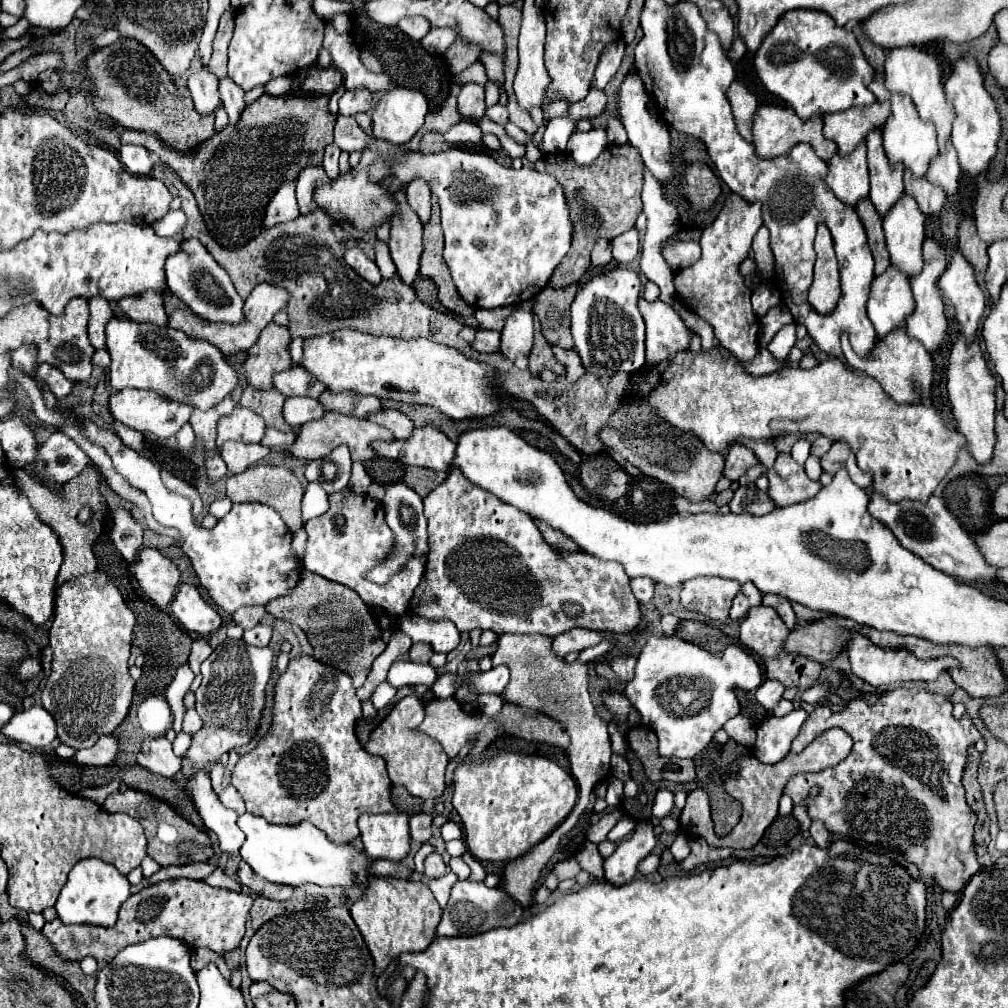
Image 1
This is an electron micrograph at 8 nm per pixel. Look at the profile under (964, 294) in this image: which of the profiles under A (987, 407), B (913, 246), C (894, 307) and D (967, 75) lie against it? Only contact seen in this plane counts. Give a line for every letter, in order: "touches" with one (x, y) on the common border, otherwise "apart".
A: touches (965, 339)
B: apart
C: apart
D: apart

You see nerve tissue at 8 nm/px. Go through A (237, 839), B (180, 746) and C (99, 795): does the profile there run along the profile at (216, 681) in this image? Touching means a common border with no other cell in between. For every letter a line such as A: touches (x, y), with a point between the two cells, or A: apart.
A: touches (200, 770)
B: touches (189, 745)
C: apart

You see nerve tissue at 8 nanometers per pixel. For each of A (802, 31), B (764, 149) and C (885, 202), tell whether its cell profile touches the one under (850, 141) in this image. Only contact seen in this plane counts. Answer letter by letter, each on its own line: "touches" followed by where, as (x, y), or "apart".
A: touches (850, 109)
B: touches (827, 137)
C: touches (870, 133)

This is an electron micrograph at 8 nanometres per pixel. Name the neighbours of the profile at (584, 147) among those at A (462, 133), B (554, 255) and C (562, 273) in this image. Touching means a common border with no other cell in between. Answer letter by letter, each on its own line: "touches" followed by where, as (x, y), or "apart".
A: apart
B: apart
C: touches (585, 165)

